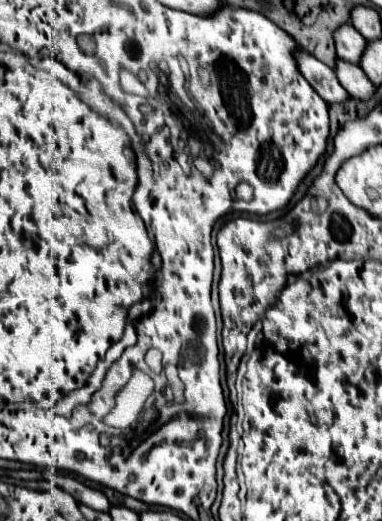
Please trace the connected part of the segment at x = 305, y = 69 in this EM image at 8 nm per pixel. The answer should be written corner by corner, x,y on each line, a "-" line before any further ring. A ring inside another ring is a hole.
298,51
298,69
300,73
306,77
306,81
318,91
318,95
326,101
326,103
344,103
350,99
350,95
346,93
346,89
342,89
342,85
338,83
334,69
326,67
324,63
318,63
318,59
314,59
310,53
306,51

